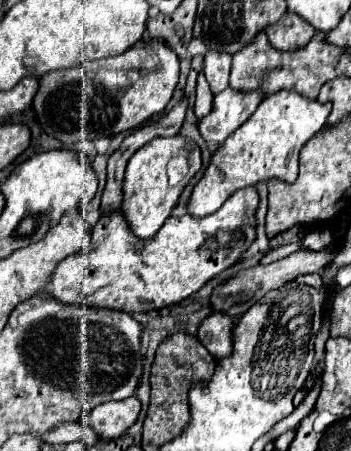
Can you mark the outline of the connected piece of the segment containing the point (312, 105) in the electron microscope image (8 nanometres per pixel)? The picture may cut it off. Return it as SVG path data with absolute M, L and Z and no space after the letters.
M278 90L268 94L258 110L224 140L220 150L212 156L210 166L206 168L200 182L194 186L194 192L188 202L188 214L206 216L216 212L222 206L222 198L234 194L234 188L254 186L260 180L280 178L284 182L294 182L298 176L298 154L302 146L326 124L330 116L330 104L318 100L308 100L292 90Z

